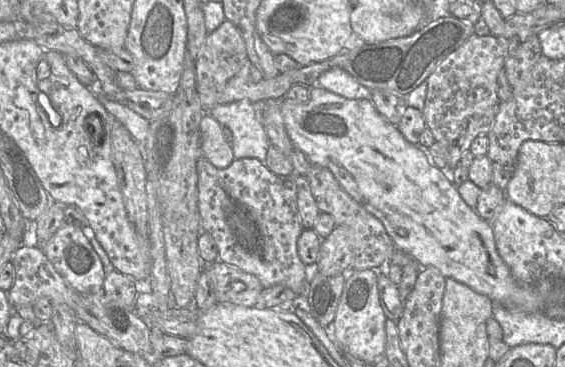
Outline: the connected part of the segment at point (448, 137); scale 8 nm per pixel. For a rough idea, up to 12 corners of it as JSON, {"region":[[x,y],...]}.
{"region":[[473,35],[427,78],[425,123],[454,170],[499,111],[509,41]]}

